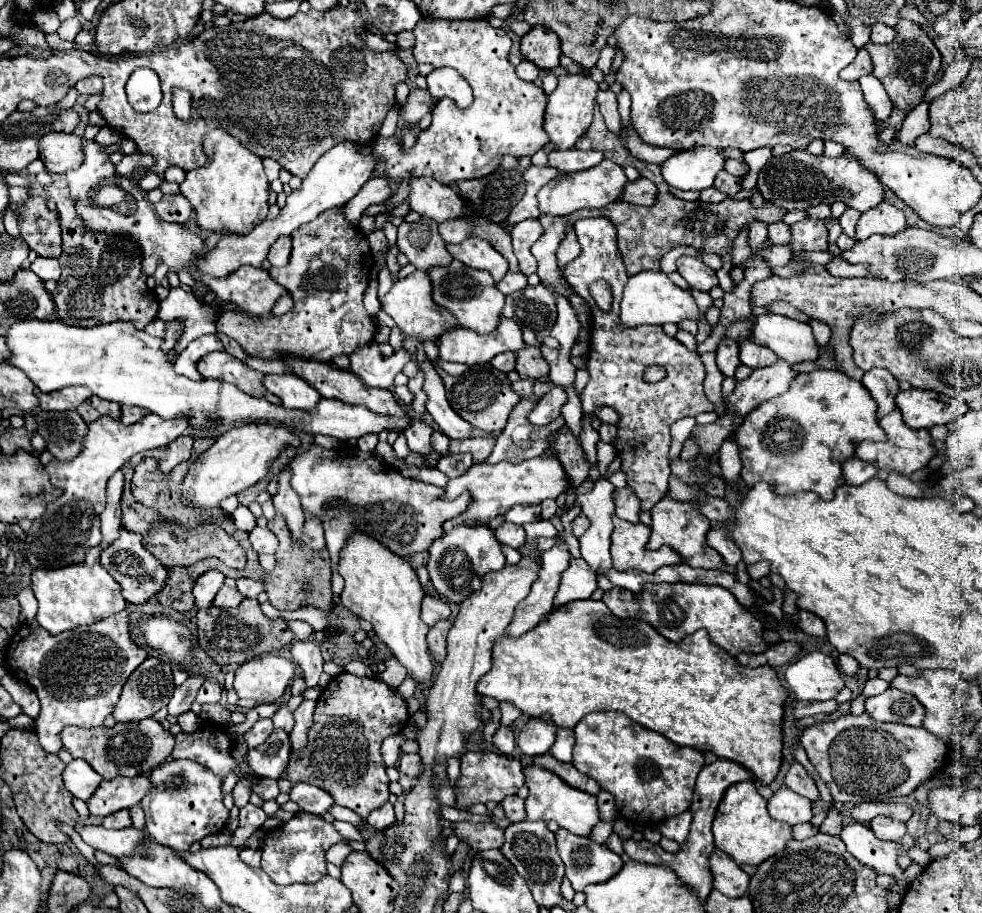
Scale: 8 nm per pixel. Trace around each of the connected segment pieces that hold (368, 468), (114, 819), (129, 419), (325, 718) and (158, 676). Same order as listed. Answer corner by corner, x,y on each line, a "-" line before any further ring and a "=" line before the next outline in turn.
311,444
307,452
295,456
289,464
292,471
293,490
301,498
301,506
305,508
303,512
307,516
315,516
321,520
325,526
325,540
327,540
327,550
331,554
331,572
333,572
333,592
339,596
343,590
343,578
337,570
339,562
339,552
345,546
347,538
355,532
363,532
367,536
373,536
379,540
385,548
389,548
393,554
405,558
407,554
413,554
415,550
427,550
427,546
437,540
443,534
443,522
459,516
467,504
469,504
469,494
463,492
455,500
443,500
443,488
425,484
419,480
403,478
397,470
385,466
383,462
377,460
374,453
363,454
361,450
351,452
349,450
325,450
319,448
317,444
=
121,810
121,812
115,812
115,814
111,814
111,816
105,816
105,818
103,818
103,826
105,826
105,828
115,828
115,830
131,826
129,812
127,812
127,810
=
123,406
121,412
123,412
123,414
121,414
121,422
123,422
123,424
135,424
135,422
139,422
143,416
149,414
149,410
139,408
139,406
=
343,672
331,678
323,688
309,730
307,750
299,760
291,758
283,778
319,786
329,792
339,806
351,808
367,820
367,816
385,804
391,794
379,748
387,736
399,734
407,726
407,720
407,702
397,690
377,678
359,678
=
147,658
125,682
123,692
119,702
115,704
113,710
113,718
117,722
131,722
131,720
143,720
143,718
151,718
159,708
167,706
169,698
173,696
173,666
167,660
161,658

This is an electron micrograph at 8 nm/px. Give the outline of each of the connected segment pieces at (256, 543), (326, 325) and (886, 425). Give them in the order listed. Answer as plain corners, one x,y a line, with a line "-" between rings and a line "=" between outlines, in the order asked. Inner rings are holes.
253,528
249,532
249,542
255,548
255,552
259,554
273,554
277,550
277,538
271,530
267,528
=
327,210
313,222
303,224
293,238
293,254
283,268
271,268
271,278
293,298
295,306
283,316
263,316
253,320
245,312
219,312
217,332
237,340
249,356
263,360
283,360
297,356
305,360
331,362
335,356
349,356
375,338
375,320
363,306
371,254
367,238
359,228
351,228
339,210
=
893,410
891,414
883,416
879,420
879,426
885,430
887,434
887,440
885,442
861,442
857,446
857,452
855,456
869,462
869,464
875,464
877,468
885,468
885,470
897,470
901,474
907,474
911,476
915,470
921,470
923,466
927,466
927,462
933,458
935,454
935,446
933,446
933,438
929,436
927,430
913,430
909,428
899,410

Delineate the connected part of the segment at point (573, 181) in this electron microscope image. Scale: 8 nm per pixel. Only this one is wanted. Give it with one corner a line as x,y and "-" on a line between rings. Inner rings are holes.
603,160
599,166
583,170
583,172
559,174
557,178
547,182
539,190
539,194
537,194
539,212
551,214
551,216
565,216
565,214
571,214
571,212
583,210
583,208
601,208
609,202
615,202
625,184
627,184
627,176
625,176
623,168
611,160

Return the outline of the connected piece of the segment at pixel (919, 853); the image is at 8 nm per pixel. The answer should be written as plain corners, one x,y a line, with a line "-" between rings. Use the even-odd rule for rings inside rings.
914,846
908,850
909,857
914,863
921,865
922,867
927,867
931,862
930,856
927,851
922,850
918,846

